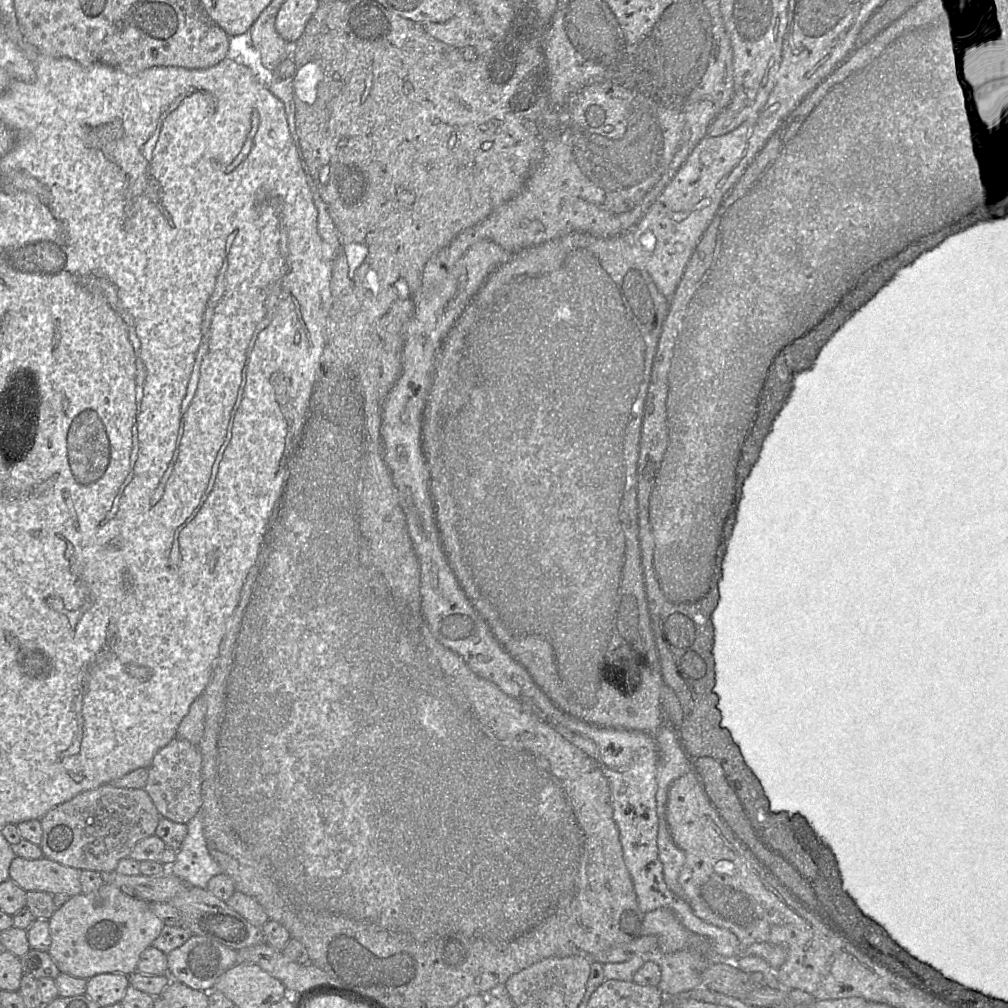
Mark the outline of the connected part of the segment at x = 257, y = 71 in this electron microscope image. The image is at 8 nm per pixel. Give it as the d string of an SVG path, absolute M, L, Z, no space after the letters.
M250 29L244 34L229 37L227 58L249 68L265 88L277 80L283 80L263 66L261 53L253 45Z

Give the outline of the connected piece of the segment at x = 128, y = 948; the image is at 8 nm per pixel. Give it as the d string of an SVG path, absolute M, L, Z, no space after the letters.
M104 883L93 893L71 896L48 920L51 946L49 955L61 973L90 979L102 973L122 973L132 975L144 950L150 947L160 935L164 922L151 910L150 903L124 893L119 887Z

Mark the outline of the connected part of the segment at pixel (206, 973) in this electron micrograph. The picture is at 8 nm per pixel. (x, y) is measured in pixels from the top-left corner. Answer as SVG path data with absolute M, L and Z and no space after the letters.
M192 935L183 945L167 955L168 974L195 990L210 991L218 978L238 963L238 950L229 948L204 936Z

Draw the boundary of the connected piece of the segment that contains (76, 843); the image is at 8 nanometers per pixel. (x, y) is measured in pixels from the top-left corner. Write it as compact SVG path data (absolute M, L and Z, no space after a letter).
M104 784L79 793L71 800L49 810L41 819L43 857L77 870L97 871L102 875L114 872L120 860L129 857L134 846L154 835L161 818L155 804L144 788L117 788Z

